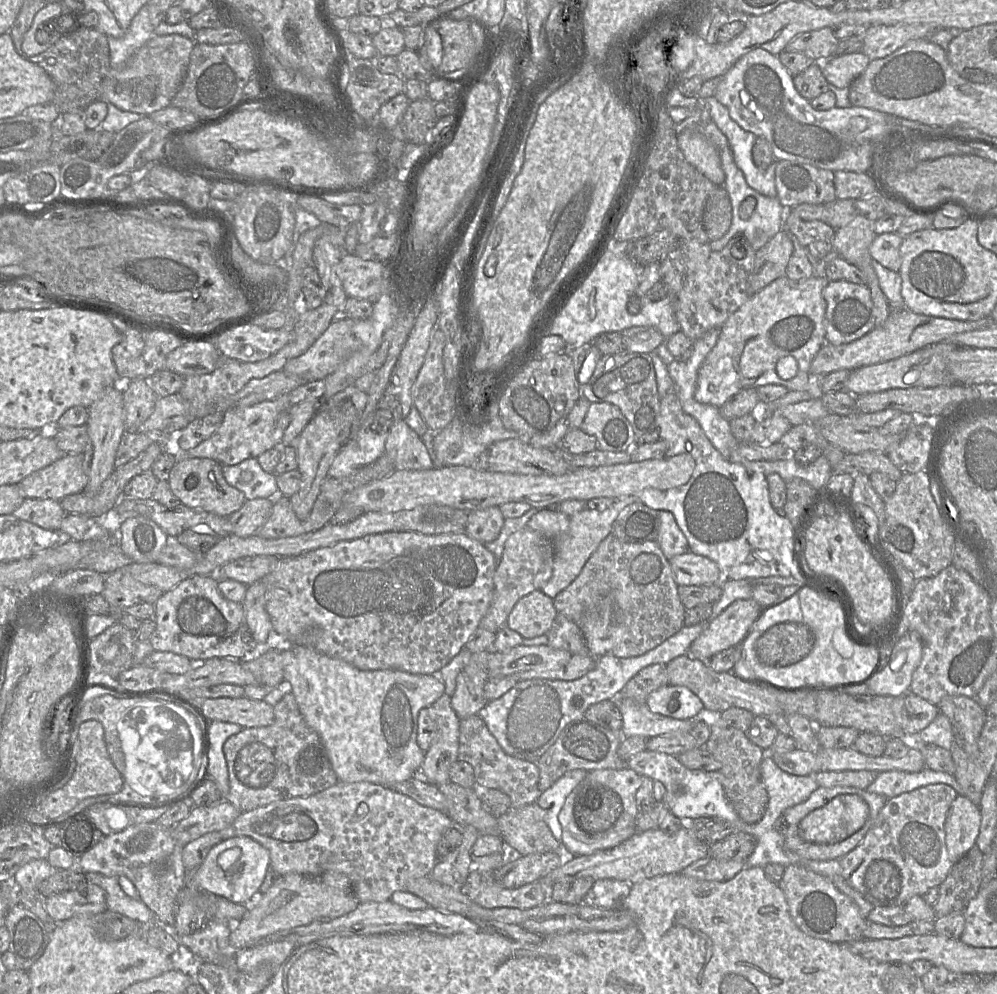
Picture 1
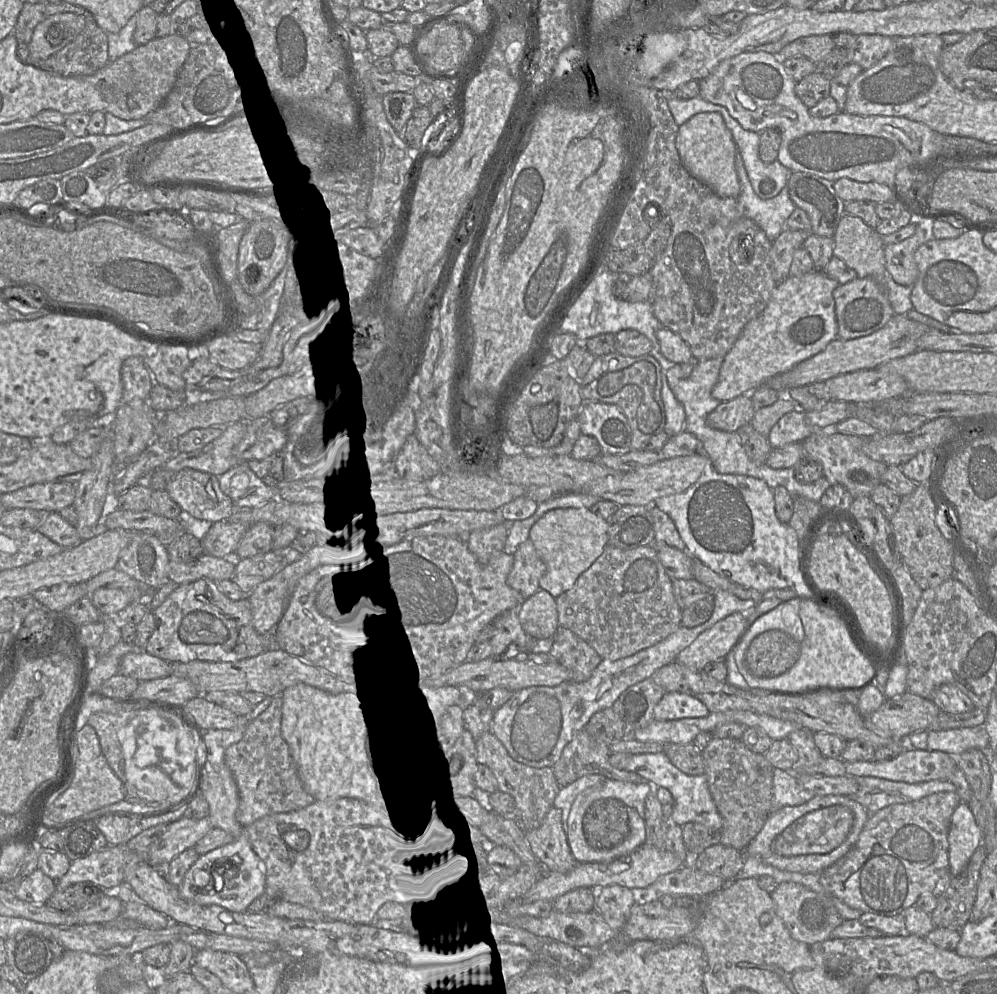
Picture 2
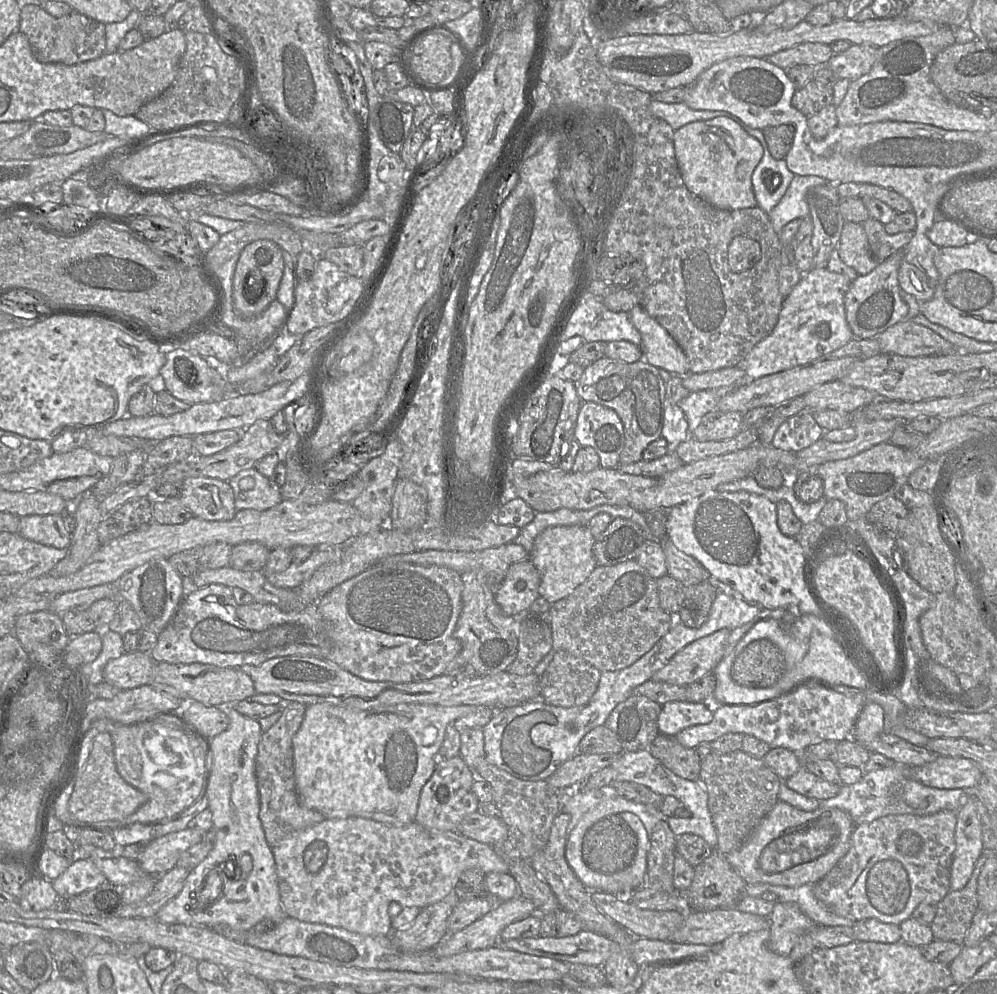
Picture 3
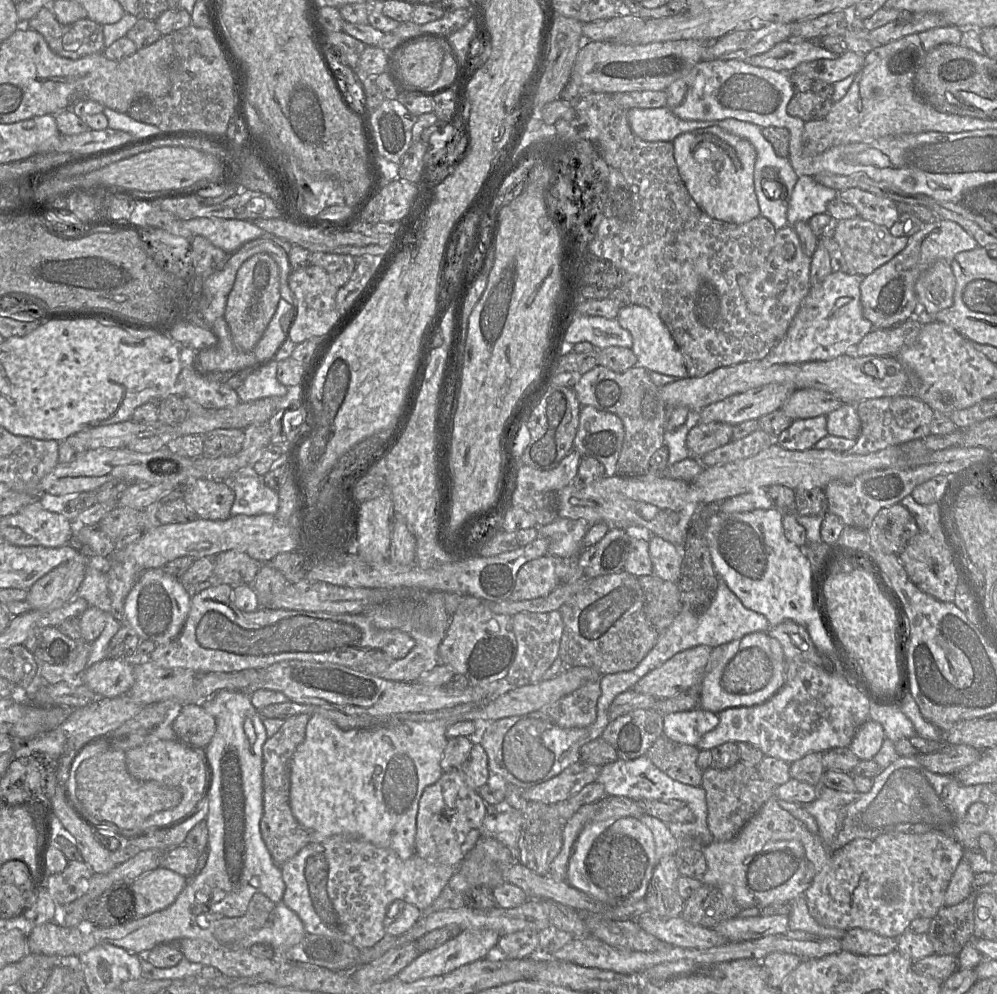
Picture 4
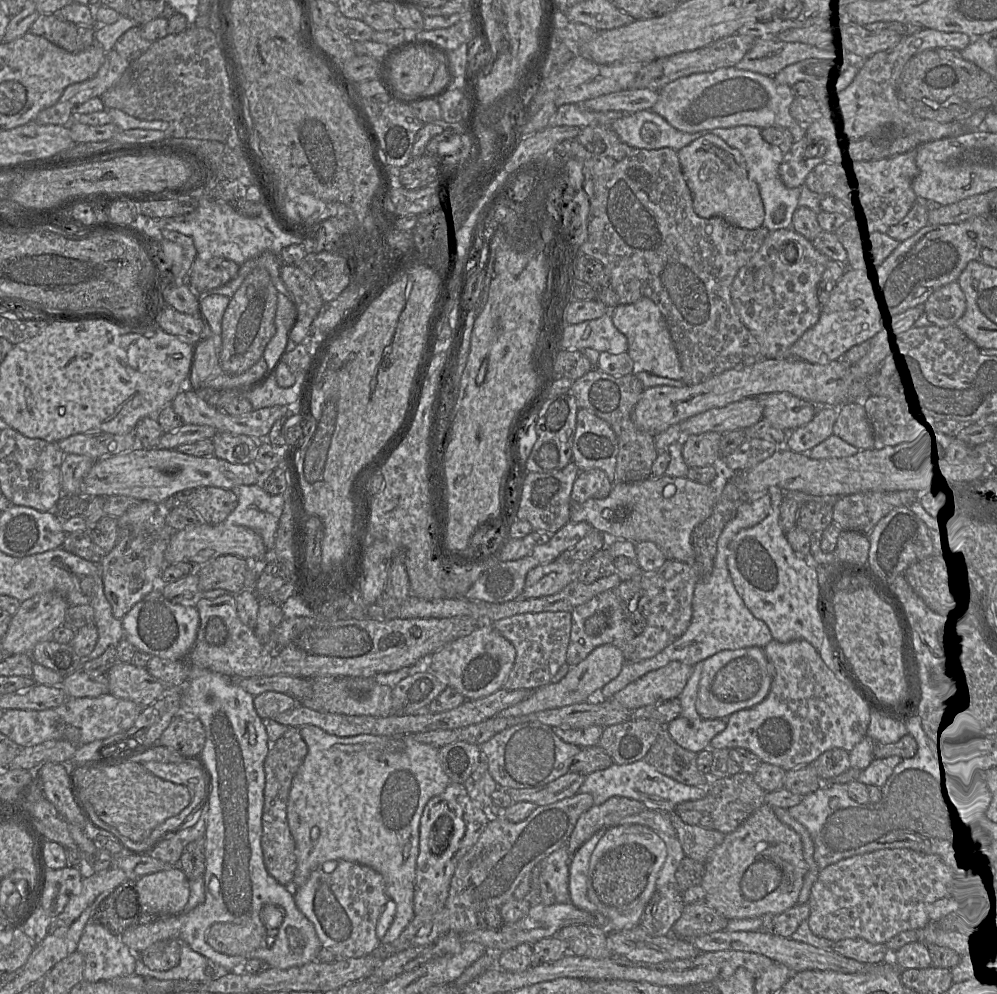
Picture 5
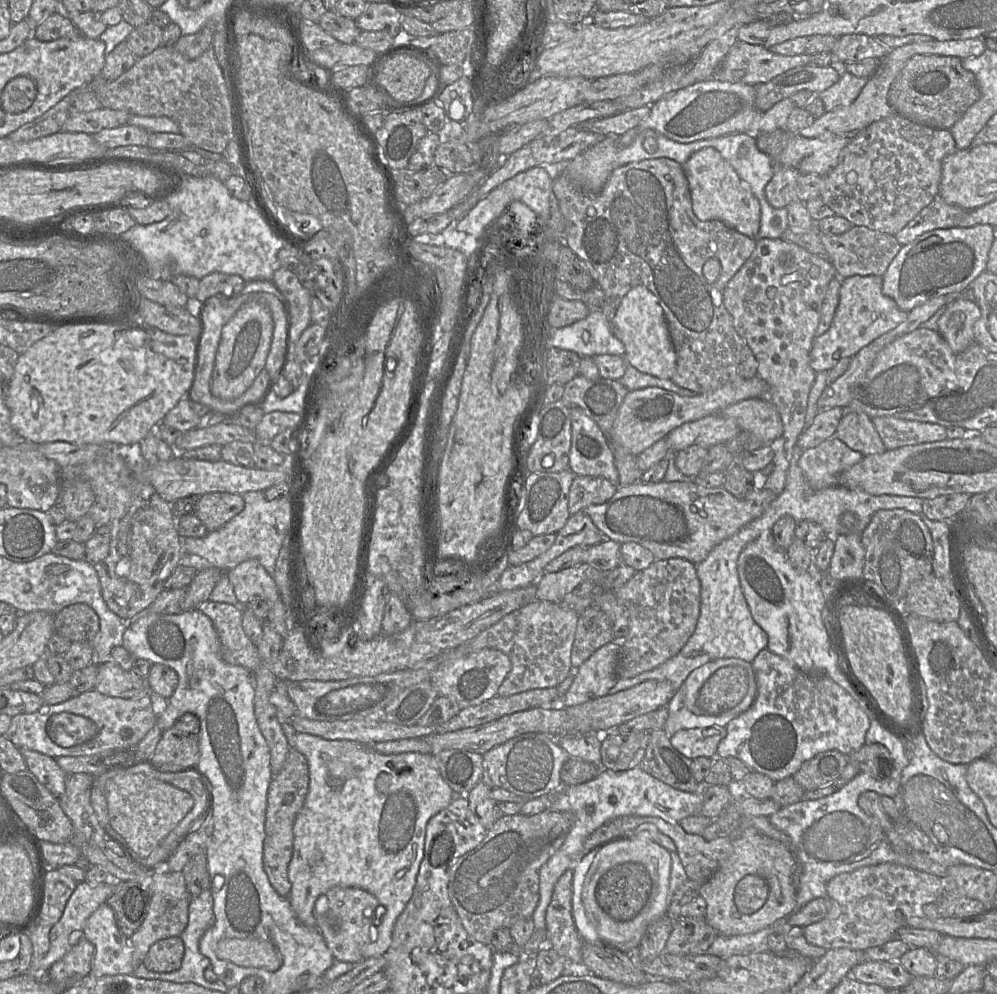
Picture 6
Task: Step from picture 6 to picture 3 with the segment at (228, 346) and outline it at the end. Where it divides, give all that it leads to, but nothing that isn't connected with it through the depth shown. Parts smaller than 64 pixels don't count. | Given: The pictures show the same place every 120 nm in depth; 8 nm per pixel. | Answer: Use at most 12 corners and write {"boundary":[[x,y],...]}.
{"boundary":[[268,239],[248,244],[233,278],[246,319],[276,300],[284,259]]}

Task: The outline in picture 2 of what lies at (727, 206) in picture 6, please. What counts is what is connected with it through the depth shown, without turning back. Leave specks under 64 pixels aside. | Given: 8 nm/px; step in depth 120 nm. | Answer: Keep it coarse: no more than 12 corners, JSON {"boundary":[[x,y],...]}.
{"boundary":[[720,113],[679,126],[682,165],[720,197],[739,196],[737,146]]}

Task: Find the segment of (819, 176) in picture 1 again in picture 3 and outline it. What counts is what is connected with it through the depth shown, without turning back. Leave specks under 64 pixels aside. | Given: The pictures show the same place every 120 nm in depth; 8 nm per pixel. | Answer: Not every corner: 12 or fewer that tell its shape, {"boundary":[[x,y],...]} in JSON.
{"boundary":[[833,183],[806,194],[811,269],[826,268],[846,222]]}

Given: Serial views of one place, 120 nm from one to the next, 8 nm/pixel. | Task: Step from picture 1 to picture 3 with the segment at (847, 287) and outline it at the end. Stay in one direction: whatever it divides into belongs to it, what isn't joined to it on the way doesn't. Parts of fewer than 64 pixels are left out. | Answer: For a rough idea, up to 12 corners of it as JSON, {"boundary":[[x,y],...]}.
{"boundary":[[903,252],[858,275],[844,296],[854,338],[906,319]]}

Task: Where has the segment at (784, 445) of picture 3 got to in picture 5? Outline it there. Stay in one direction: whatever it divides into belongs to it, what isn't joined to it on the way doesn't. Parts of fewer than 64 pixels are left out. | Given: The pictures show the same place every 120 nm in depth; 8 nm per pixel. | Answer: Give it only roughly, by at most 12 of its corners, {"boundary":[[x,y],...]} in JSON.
{"boundary":[[819,407],[788,432],[786,449],[803,453],[832,434],[839,407]]}

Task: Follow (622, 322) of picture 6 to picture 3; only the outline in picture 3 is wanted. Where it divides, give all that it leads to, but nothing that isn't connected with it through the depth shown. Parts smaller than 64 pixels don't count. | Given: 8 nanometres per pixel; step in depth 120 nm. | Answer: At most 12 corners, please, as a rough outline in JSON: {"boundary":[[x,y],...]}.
{"boundary":[[640,304],[629,318],[645,361],[672,375],[690,365],[682,348]]}

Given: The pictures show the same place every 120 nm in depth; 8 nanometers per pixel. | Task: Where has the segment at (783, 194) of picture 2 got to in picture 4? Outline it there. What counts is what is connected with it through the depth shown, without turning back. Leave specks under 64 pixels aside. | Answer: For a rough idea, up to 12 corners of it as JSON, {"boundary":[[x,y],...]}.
{"boundary":[[800,176],[788,200],[787,222],[827,212],[837,191]]}

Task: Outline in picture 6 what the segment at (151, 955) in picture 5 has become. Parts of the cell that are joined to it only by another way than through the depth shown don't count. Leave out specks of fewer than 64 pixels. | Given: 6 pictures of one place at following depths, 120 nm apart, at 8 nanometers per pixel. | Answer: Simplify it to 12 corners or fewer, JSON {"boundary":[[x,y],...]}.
{"boundary":[[180,936],[155,942],[143,964],[154,972],[181,967]]}

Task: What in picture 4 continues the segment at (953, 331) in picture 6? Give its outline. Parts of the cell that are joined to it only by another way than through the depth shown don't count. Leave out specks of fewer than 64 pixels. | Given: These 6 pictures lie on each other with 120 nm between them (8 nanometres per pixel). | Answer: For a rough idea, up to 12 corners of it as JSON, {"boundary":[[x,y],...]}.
{"boundary":[[937,261],[916,281],[918,302],[934,319],[953,304],[956,280]]}

